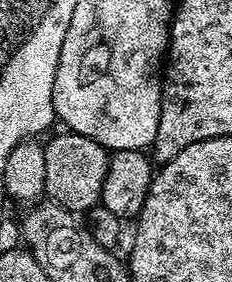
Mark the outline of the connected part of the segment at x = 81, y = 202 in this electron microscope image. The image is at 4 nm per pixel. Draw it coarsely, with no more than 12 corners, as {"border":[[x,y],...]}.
{"border":[[64,130],[44,144],[47,199],[100,204],[110,152]]}

